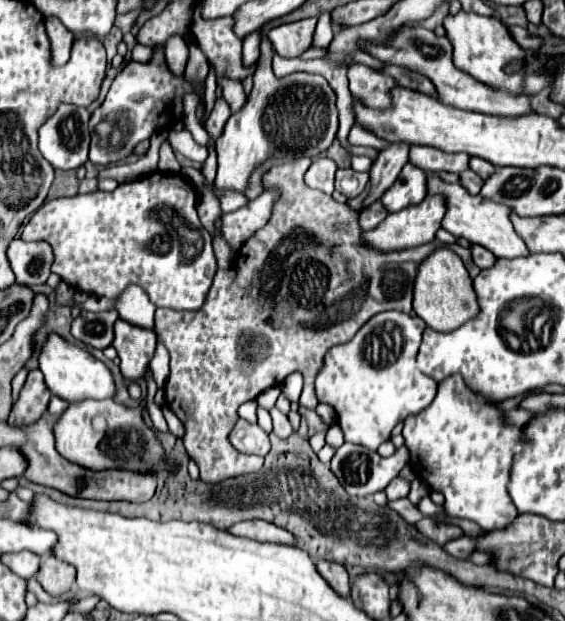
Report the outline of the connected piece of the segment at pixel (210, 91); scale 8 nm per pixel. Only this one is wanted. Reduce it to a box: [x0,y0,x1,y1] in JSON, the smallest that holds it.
[204,65,217,117]

